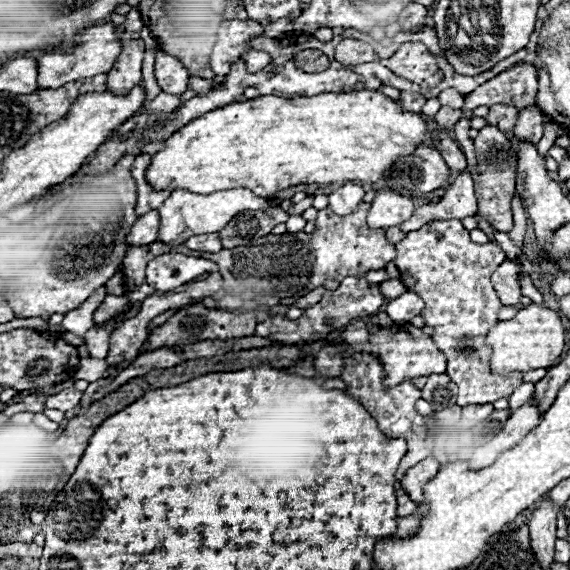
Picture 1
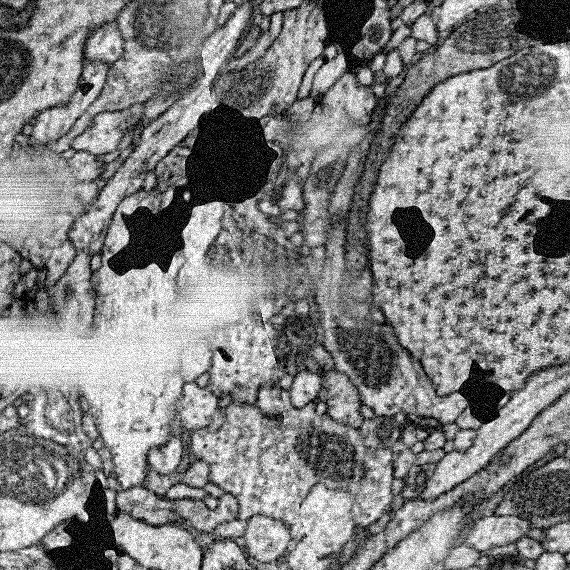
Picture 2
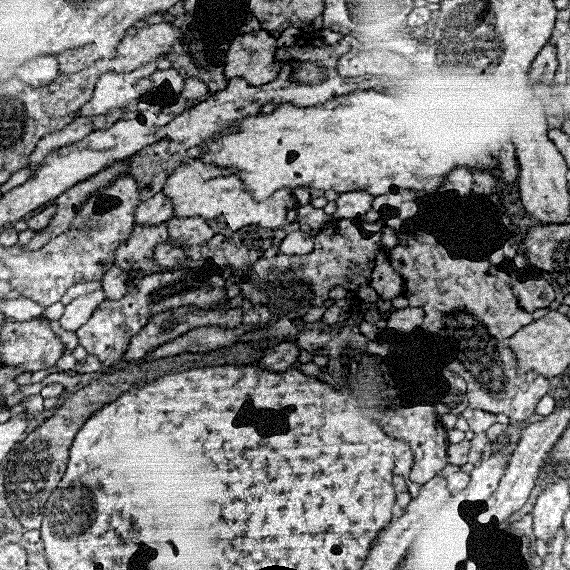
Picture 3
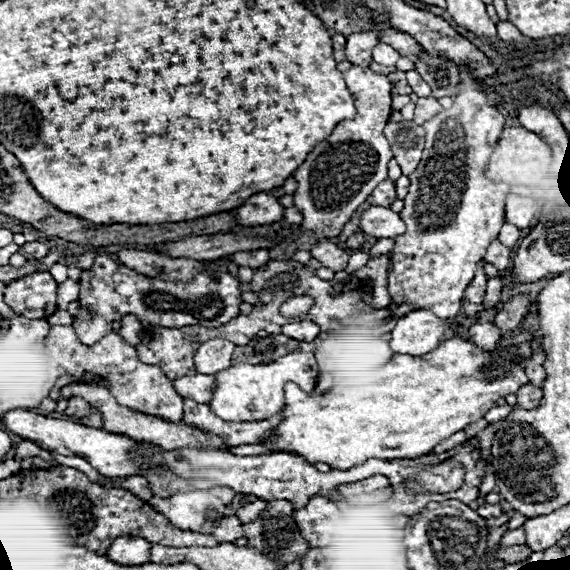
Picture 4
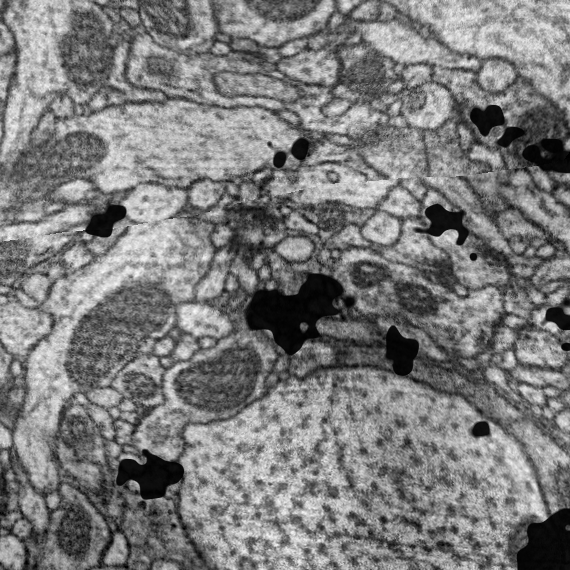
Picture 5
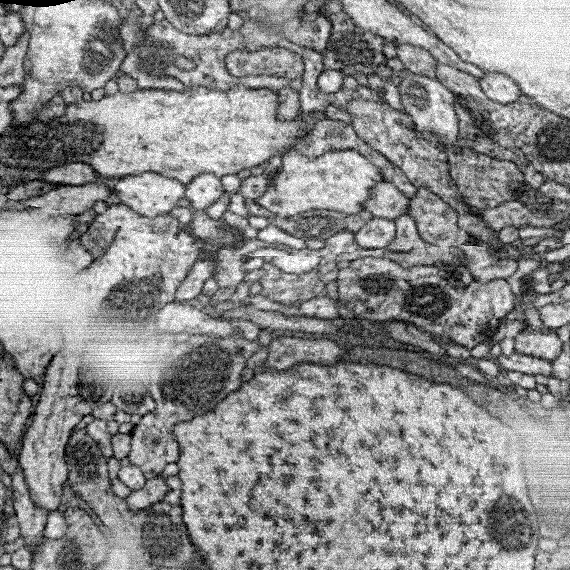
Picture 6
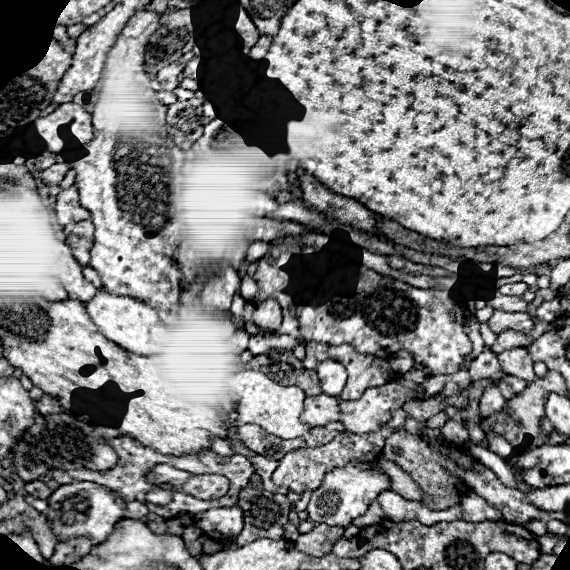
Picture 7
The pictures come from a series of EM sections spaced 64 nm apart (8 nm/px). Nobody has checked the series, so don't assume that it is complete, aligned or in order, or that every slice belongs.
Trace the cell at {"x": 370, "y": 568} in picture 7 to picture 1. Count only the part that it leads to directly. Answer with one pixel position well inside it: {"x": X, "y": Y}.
{"x": 18, "y": 75}

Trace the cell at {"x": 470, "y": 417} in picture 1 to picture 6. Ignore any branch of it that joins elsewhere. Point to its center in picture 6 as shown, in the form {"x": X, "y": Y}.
{"x": 107, "y": 412}

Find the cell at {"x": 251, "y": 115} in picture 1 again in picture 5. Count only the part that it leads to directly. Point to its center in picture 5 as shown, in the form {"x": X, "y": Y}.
{"x": 190, "y": 140}

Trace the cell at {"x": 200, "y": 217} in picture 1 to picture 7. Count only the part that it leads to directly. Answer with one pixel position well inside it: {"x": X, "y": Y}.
{"x": 279, "y": 409}

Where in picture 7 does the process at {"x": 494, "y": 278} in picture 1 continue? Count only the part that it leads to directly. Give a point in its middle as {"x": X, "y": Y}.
{"x": 53, "y": 175}

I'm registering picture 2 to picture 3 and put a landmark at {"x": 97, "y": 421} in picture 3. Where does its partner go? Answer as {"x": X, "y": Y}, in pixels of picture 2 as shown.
{"x": 435, "y": 96}

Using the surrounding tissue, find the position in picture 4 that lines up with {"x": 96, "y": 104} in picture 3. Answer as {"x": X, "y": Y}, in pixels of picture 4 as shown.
{"x": 165, "y": 504}

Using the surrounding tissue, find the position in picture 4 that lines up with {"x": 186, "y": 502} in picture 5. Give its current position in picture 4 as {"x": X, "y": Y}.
{"x": 323, "y": 39}

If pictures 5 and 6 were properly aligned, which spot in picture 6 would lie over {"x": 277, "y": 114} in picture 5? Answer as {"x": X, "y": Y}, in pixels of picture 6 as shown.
{"x": 281, "y": 91}

